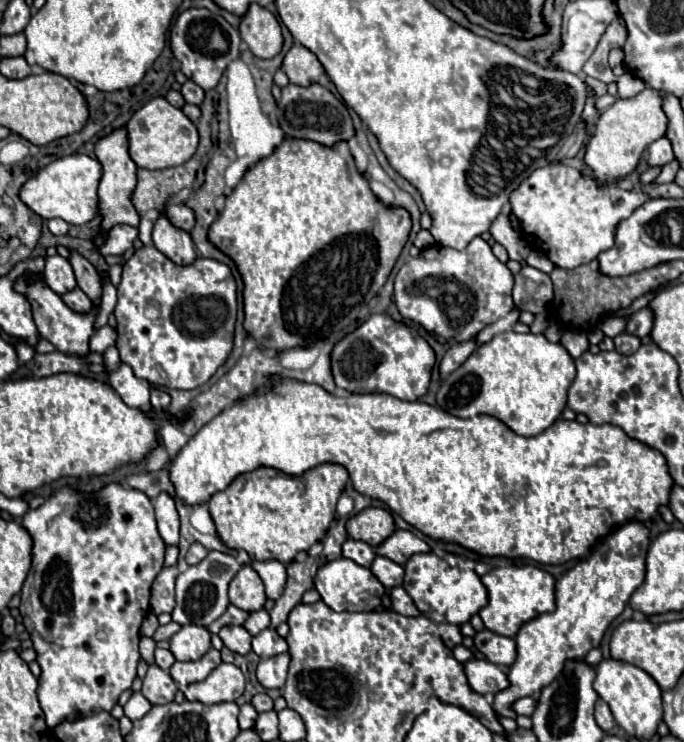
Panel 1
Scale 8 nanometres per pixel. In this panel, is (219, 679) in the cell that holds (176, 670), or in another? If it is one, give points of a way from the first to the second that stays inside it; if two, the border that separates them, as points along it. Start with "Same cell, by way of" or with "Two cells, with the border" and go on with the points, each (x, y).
Two cells, with the border (182, 689), (194, 682), (201, 682), (208, 678), (212, 670), (222, 662)

